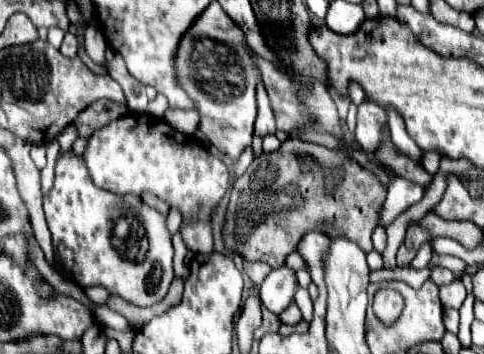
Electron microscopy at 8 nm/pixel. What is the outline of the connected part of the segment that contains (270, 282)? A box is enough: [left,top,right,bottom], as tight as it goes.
[259,265,297,315]

